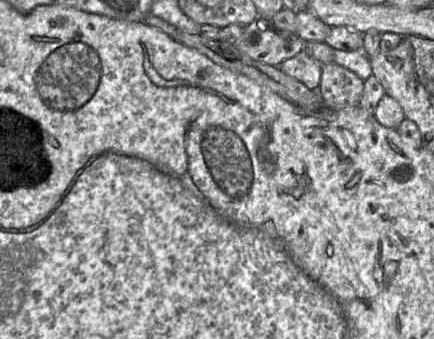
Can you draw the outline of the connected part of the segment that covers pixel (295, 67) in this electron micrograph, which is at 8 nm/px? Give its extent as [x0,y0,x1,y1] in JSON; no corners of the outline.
[279,51,322,90]

